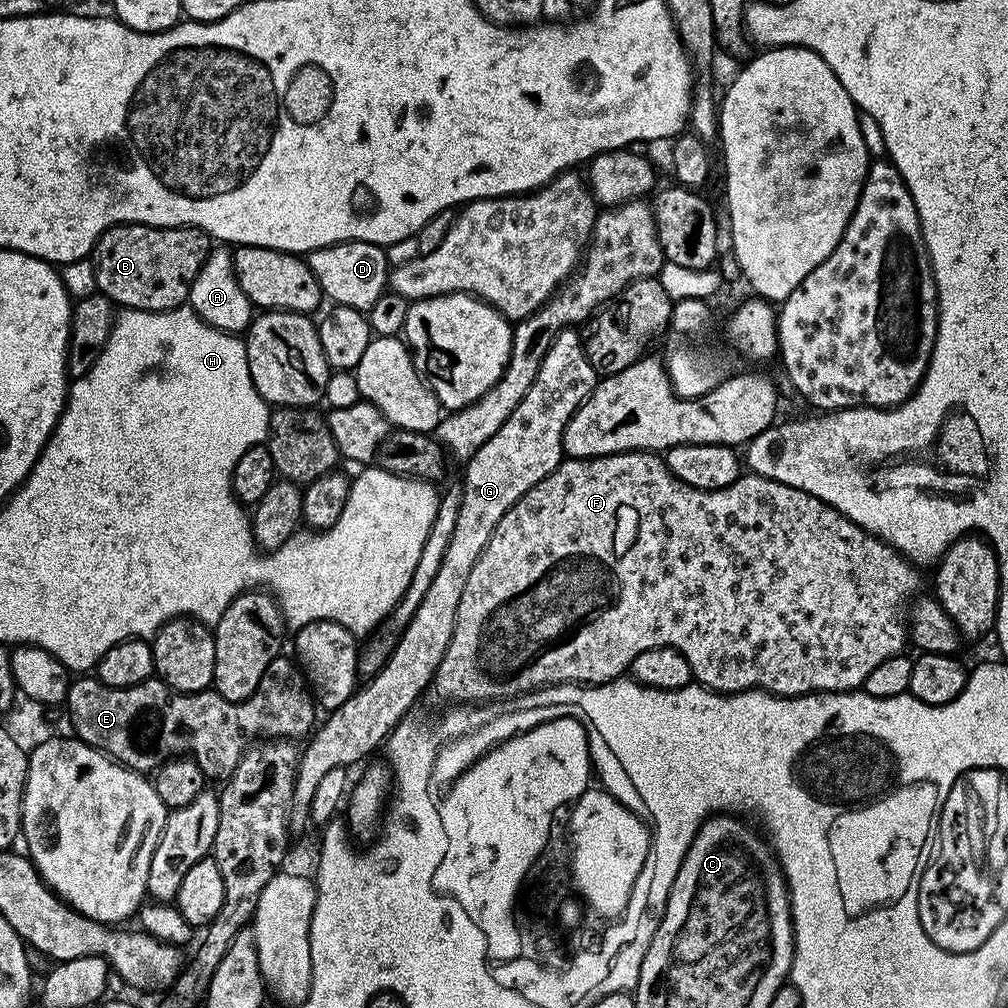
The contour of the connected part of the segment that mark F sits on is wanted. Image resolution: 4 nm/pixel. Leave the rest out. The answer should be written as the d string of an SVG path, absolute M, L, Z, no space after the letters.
M615 452L609 456L591 456L589 460L578 460L575 458L565 458L560 465L548 475L542 478L518 501L511 510L494 526L494 534L490 534L490 542L482 550L478 562L474 562L474 570L470 570L470 578L466 578L466 586L462 590L462 598L458 602L458 618L454 618L454 632L450 638L450 646L442 658L442 662L436 667L436 674L432 678L430 692L440 700L450 701L453 705L475 705L477 702L489 702L499 700L509 700L512 697L524 695L527 692L535 692L538 688L547 688L553 684L579 684L581 686L591 686L594 684L606 684L610 680L621 679L631 669L634 658L642 654L642 650L650 650L658 646L670 646L678 650L690 662L692 667L692 678L695 683L712 689L713 692L723 692L731 694L734 692L747 692L749 690L763 690L772 692L775 696L810 696L813 692L851 692L863 689L866 677L872 673L881 662L886 662L886 658L901 655L905 651L904 643L907 645L910 640L910 628L906 623L906 613L914 597L921 591L920 588L921 569L913 564L907 556L891 548L889 544L872 536L855 524L852 520L847 520L838 510L834 510L826 502L798 490L794 486L786 486L782 482L774 482L765 476L755 474L741 474L730 486L719 488L718 490L698 490L686 482L682 482L678 477L672 475L663 455L654 452Z

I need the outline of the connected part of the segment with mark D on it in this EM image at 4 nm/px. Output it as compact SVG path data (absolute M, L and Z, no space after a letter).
M347 240L341 244L331 244L325 248L315 248L307 253L308 271L318 278L318 286L325 297L332 299L333 305L350 306L354 310L367 313L374 302L388 288L390 263L383 247L379 244Z

